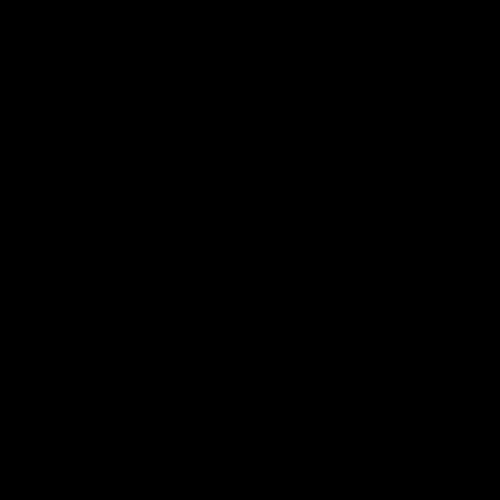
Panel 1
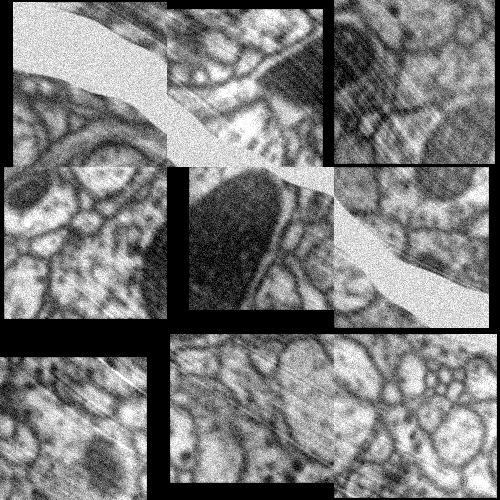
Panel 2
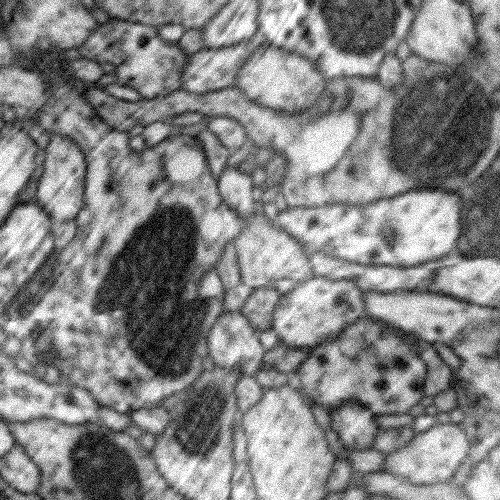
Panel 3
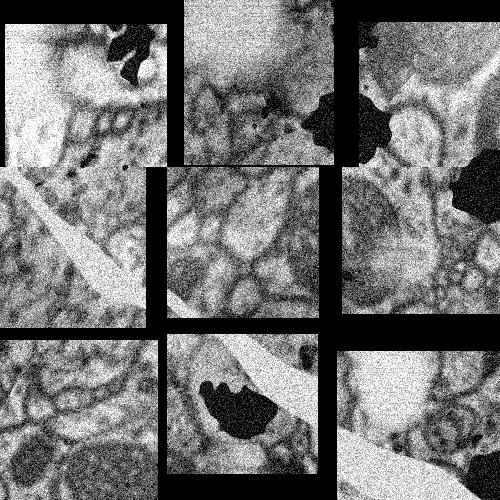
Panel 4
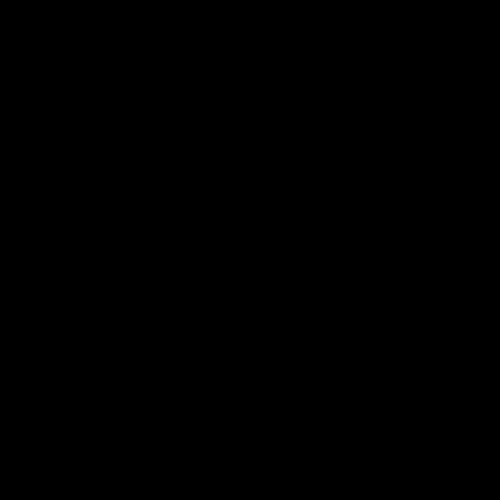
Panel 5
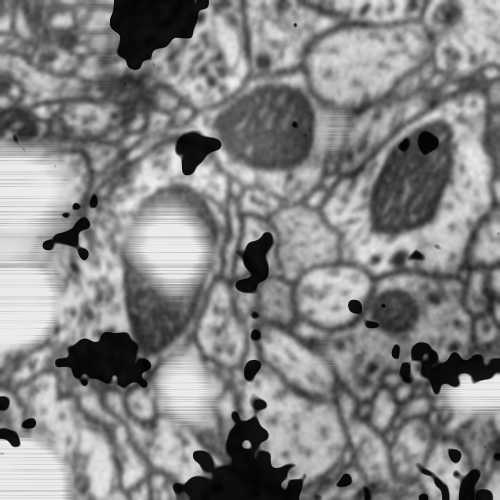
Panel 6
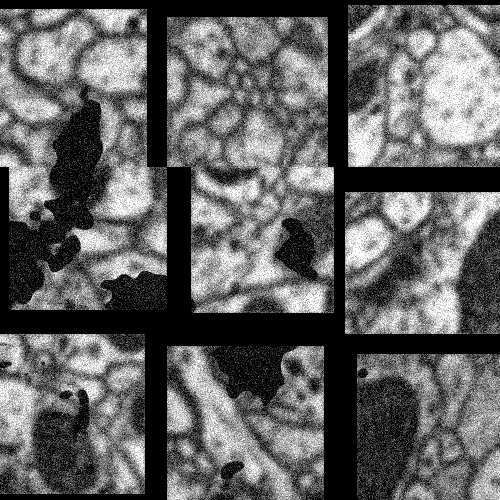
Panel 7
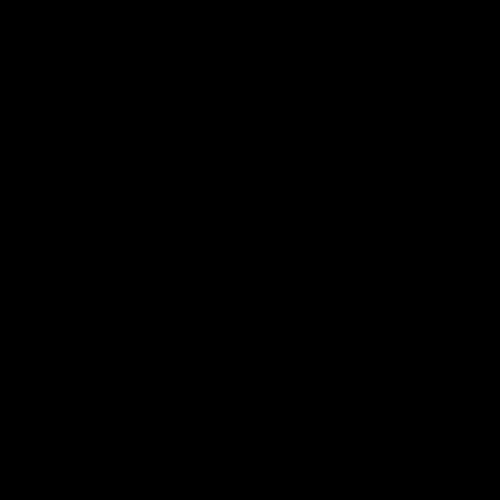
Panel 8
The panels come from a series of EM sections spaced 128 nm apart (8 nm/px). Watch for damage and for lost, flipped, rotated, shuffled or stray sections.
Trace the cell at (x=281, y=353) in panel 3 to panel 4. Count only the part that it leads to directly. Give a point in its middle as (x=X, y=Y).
(x=191, y=289)

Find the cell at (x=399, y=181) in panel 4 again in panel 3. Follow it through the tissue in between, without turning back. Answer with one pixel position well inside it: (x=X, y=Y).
(x=372, y=364)

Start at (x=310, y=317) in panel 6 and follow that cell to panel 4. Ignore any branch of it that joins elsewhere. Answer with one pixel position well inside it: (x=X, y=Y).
(x=255, y=218)

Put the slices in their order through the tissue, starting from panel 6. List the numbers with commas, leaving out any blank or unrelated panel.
6, 2, 7, 3, 4

